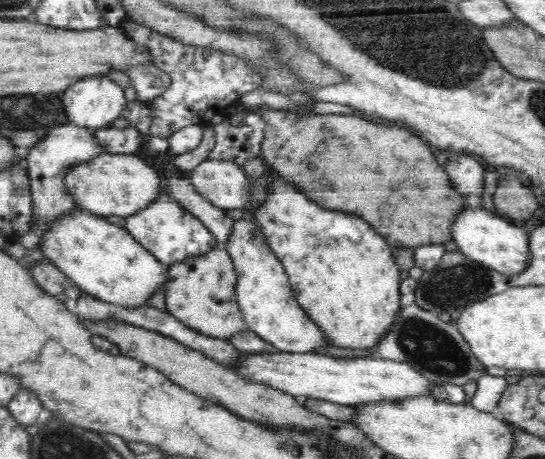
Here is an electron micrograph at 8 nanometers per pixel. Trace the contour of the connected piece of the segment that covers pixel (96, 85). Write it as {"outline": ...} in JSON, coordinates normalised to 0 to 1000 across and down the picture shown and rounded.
{"outline":[[[161,163],[154,172],[141,174],[116,198],[116,207],[114,224],[125,268],[161,277],[169,285],[204,275],[213,259],[220,259],[220,246],[228,242],[233,220],[228,214],[228,196],[198,166],[187,163]]]}

